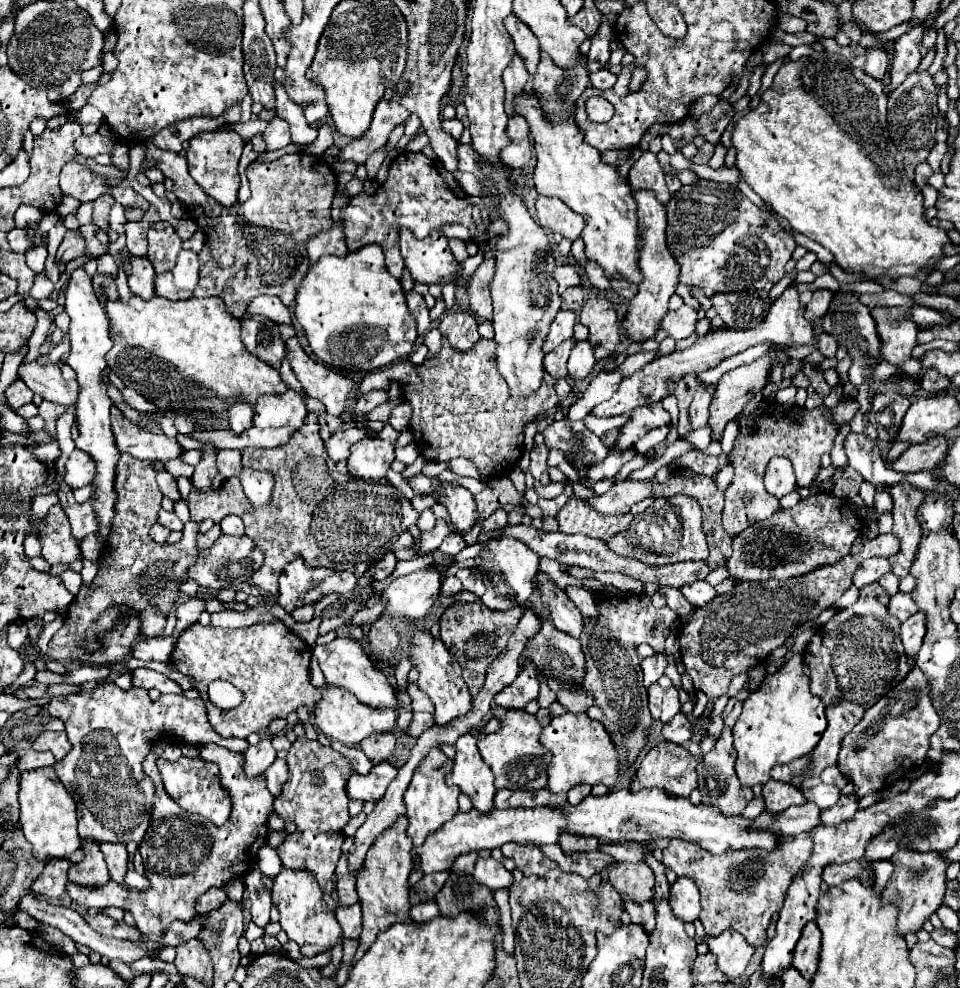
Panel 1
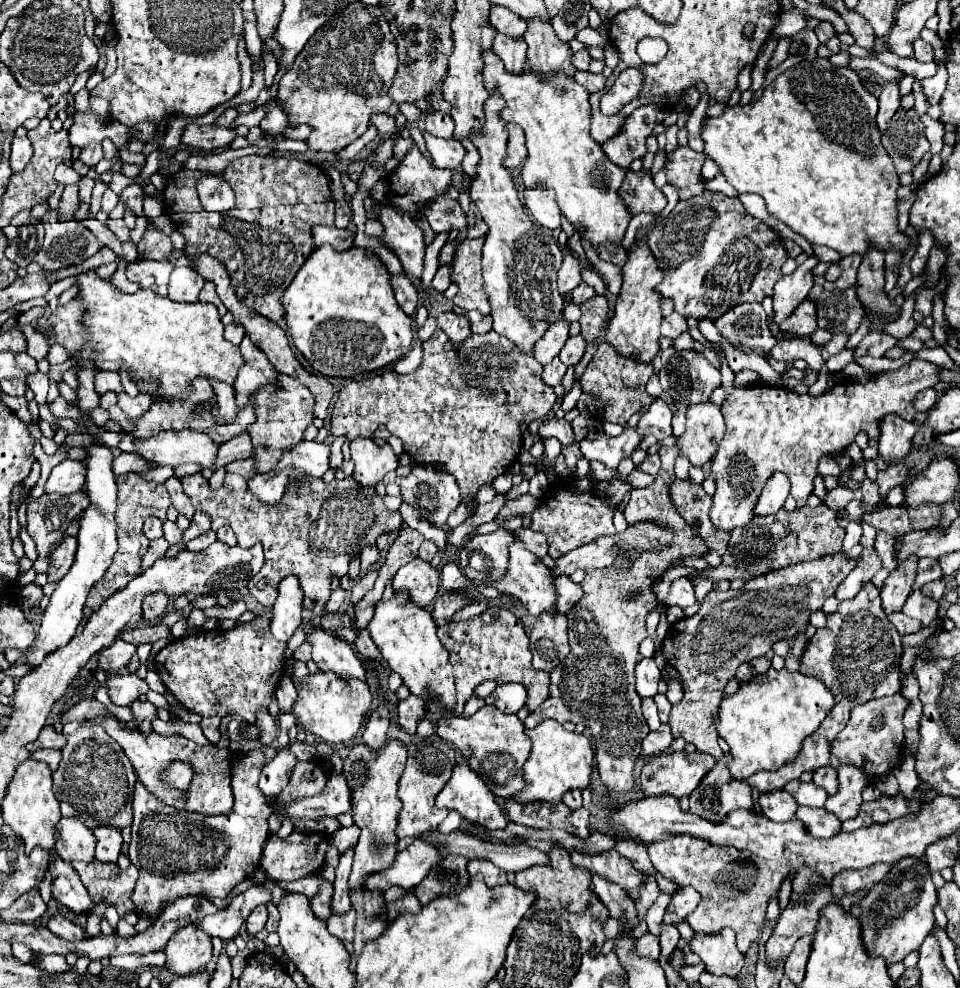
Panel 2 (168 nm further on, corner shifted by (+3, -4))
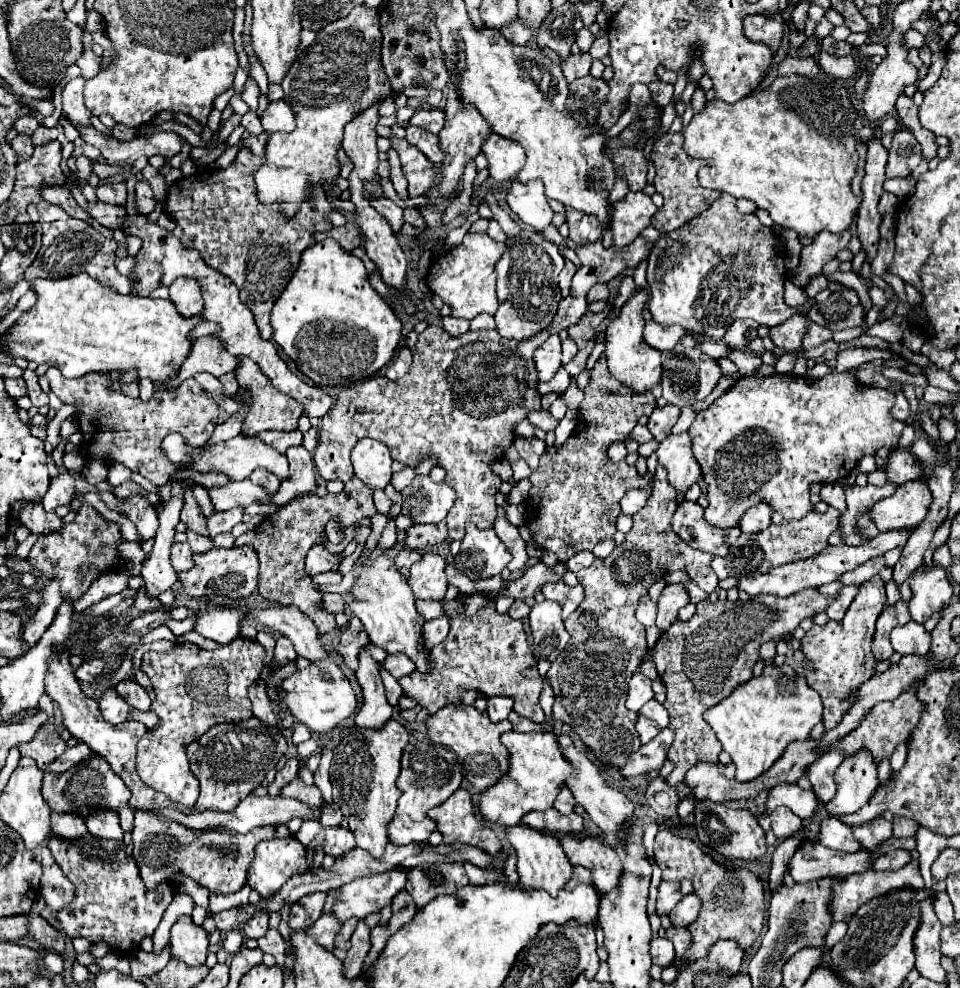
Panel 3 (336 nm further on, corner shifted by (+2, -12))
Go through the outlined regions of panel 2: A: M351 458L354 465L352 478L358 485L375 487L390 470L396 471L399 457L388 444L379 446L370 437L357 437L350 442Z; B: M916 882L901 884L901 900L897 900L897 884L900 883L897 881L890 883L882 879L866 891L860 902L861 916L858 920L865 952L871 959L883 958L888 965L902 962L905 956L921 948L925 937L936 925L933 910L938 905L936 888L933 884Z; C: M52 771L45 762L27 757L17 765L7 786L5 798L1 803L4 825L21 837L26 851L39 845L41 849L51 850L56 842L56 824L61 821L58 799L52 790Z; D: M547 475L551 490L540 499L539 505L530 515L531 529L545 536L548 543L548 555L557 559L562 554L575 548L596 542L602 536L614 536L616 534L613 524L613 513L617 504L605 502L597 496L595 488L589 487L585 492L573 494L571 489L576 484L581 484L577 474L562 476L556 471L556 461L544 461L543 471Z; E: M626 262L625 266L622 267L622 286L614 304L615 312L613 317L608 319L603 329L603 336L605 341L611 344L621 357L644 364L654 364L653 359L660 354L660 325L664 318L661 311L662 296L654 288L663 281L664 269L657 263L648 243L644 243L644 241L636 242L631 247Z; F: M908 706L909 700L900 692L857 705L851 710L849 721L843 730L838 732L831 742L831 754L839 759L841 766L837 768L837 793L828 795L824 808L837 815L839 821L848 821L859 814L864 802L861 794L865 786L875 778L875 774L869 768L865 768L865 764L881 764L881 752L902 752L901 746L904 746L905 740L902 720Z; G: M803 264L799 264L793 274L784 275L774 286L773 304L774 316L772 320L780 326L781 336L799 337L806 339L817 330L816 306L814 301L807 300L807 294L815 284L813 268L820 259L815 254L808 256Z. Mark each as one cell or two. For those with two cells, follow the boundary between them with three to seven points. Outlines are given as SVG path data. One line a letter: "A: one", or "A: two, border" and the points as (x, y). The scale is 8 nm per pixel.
A: one
B: one
C: one
D: one
E: one
F: two, border (841, 765), (843, 763), (856, 765), (871, 781)
G: two, border (806, 299), (791, 312), (780, 325)

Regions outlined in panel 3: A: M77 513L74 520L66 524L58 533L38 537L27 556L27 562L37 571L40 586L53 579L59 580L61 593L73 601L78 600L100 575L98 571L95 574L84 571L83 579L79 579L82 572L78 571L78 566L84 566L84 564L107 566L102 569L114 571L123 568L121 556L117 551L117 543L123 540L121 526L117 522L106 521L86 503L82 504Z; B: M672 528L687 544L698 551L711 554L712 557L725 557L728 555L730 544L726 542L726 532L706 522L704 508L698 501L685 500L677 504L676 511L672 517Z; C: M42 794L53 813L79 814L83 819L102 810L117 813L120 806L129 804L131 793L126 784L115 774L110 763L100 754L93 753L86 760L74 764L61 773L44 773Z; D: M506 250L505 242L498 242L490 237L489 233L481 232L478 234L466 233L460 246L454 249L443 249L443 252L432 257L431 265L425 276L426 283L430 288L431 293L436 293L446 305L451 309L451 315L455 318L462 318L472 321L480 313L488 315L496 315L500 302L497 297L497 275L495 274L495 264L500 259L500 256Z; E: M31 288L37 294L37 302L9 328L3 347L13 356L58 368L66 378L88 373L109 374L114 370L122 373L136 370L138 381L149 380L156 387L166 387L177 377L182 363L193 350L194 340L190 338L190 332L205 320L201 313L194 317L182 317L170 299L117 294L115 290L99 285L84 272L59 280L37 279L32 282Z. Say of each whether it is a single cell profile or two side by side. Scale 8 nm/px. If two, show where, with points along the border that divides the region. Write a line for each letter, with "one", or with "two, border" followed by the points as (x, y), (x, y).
A: one
B: one
C: one
D: one
E: one

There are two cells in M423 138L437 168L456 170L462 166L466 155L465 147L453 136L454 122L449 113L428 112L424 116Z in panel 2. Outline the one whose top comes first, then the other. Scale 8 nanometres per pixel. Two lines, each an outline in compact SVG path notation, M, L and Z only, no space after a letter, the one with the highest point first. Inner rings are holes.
M442 111L428 112L424 116L425 130L436 138L452 138L454 122L449 113Z
M427 131L422 134L425 144L427 144L427 150L433 158L433 164L437 168L453 171L462 166L461 163L466 151L461 141L455 138L436 138Z

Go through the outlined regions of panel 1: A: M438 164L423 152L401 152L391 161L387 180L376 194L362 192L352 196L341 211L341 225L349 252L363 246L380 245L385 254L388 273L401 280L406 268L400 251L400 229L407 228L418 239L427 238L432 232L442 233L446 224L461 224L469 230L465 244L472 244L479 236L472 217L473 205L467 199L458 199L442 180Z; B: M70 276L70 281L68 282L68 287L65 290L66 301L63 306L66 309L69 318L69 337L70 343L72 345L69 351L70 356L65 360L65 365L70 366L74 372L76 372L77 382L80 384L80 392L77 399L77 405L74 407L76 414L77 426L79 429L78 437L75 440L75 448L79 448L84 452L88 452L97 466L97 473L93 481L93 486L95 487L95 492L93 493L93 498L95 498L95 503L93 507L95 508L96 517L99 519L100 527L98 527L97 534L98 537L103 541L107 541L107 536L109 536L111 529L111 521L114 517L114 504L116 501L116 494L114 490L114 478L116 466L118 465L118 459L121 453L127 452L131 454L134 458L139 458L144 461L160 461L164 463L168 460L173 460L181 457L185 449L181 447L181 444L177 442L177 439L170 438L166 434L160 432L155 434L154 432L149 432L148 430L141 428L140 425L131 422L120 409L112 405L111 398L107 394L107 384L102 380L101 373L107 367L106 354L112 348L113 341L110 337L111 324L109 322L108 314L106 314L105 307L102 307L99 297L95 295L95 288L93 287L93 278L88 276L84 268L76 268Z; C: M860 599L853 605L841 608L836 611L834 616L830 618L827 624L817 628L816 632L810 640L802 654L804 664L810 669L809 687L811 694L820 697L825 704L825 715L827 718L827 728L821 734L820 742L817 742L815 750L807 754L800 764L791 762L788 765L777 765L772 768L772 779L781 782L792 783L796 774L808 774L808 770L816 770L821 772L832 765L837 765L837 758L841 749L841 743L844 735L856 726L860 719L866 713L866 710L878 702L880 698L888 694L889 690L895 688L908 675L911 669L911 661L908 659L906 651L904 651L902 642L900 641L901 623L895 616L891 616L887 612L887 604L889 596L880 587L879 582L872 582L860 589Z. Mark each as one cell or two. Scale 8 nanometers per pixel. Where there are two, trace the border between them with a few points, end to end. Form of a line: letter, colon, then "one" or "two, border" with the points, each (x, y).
A: one
B: two, border (112, 405), (109, 410), (110, 427), (115, 447), (121, 452)
C: one

